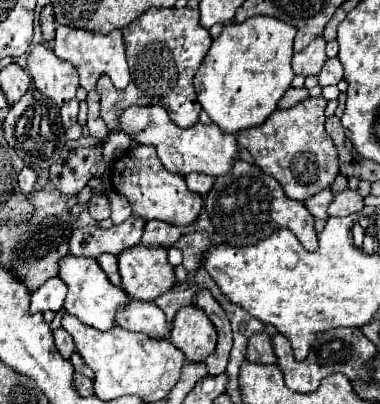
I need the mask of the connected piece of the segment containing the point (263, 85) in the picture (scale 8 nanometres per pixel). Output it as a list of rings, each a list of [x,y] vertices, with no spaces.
[[[252,16],[242,24],[228,24],[212,42],[194,76],[198,102],[224,134],[260,126],[278,108],[280,98],[292,88],[292,40],[296,28],[272,16]]]

